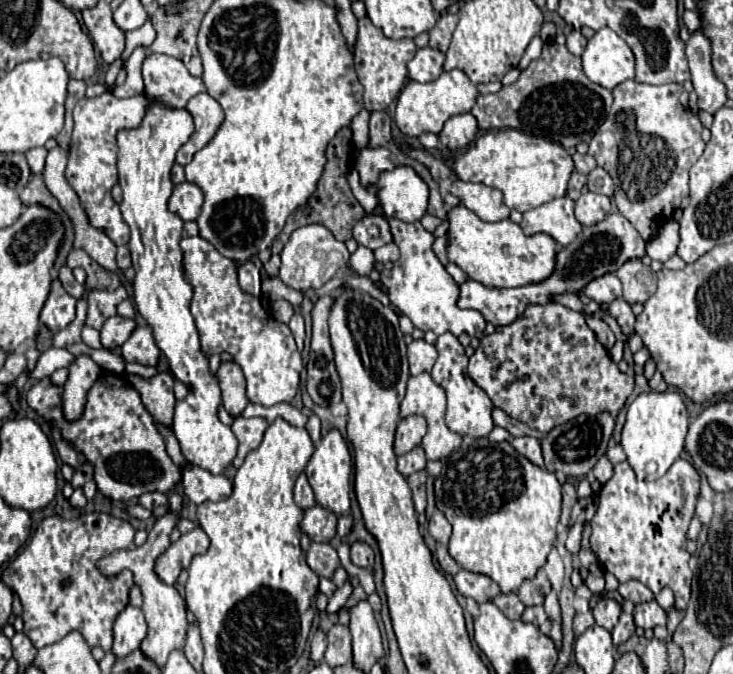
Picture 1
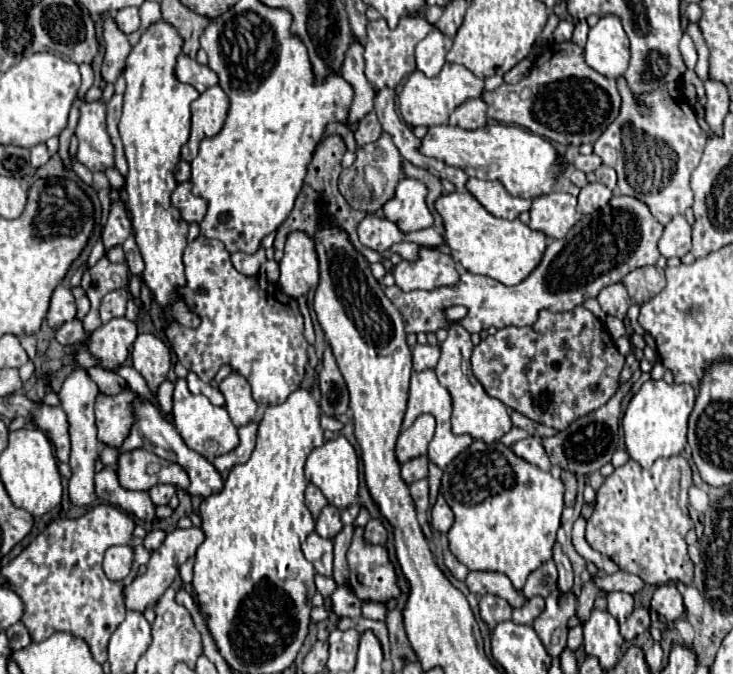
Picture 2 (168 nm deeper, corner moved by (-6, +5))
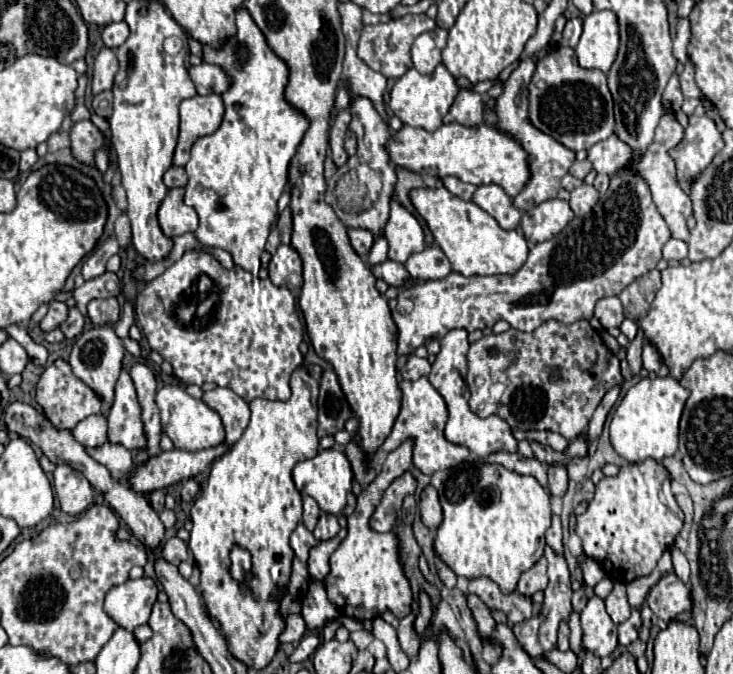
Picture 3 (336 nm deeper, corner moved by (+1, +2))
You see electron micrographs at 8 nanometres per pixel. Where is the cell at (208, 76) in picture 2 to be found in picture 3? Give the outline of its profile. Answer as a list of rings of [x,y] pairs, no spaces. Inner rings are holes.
[[[200,64],[200,66],[190,66],[188,74],[192,78],[192,82],[196,84],[198,94],[222,94],[226,92],[230,80],[228,76],[214,64]]]

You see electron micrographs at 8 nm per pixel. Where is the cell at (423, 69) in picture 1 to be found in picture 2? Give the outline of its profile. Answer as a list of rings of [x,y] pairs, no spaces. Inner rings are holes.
[[[435,27],[423,41],[417,43],[417,69],[423,71],[427,77],[435,77],[445,65],[445,55],[451,49],[451,45],[453,41]]]

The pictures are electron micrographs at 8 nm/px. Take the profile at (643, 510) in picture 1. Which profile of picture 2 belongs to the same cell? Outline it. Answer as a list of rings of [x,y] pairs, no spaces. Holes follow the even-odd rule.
[[[675,457],[657,459],[651,469],[643,469],[637,461],[629,459],[597,491],[585,537],[595,551],[611,557],[621,571],[639,575],[649,585],[671,581],[691,583],[693,563],[685,543],[691,527],[689,513],[679,507],[679,461]]]

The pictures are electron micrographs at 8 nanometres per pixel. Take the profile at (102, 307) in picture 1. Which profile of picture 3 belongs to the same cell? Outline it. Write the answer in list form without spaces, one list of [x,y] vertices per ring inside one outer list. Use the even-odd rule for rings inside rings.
[[[104,298],[104,300],[92,300],[88,304],[88,318],[96,326],[114,326],[120,320],[120,302],[118,298]]]

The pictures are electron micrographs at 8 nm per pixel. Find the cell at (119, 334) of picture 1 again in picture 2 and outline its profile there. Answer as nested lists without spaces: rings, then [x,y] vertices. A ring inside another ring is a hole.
[[[125,317],[111,319],[109,323],[95,329],[95,333],[89,335],[87,351],[97,357],[99,367],[107,371],[119,369],[137,337],[137,327],[133,321],[127,321]]]

